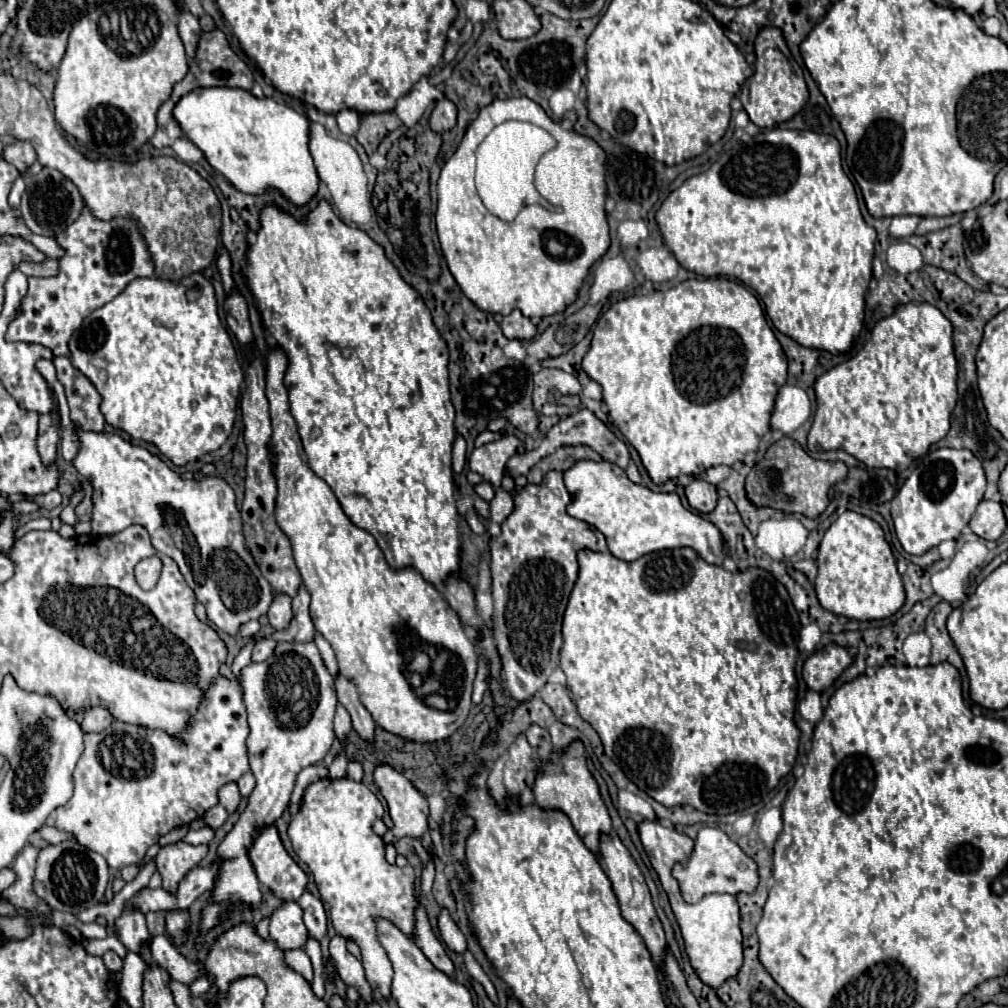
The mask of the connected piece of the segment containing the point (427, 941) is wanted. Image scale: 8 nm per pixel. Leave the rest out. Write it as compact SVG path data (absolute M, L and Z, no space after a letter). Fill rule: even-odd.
M419 900L419 908L417 908L415 916L417 916L417 922L415 922L415 944L423 950L423 954L431 960L431 964L435 968L439 968L443 974L447 974L447 976L453 978L455 966L453 966L451 958L445 954L445 950L443 950L441 942L437 940L437 936L433 934L421 900Z

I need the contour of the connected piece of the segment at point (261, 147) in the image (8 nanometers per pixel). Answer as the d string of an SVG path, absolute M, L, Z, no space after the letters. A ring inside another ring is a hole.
M217 86L217 88L195 88L189 94L181 96L173 108L173 118L179 122L183 134L205 154L207 162L221 172L237 190L245 194L261 194L265 188L281 190L293 204L307 204L317 192L317 170L309 154L309 118L279 104L273 98L255 98L251 92L241 88Z

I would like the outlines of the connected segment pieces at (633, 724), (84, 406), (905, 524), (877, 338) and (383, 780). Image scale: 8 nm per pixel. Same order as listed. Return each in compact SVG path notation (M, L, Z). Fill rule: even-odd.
M675 548L675 550L659 550L659 552L651 552L651 554L645 554L643 558L635 560L635 562L623 562L623 560L617 560L613 554L609 552L591 552L591 550L581 550L577 554L577 560L579 560L579 578L575 582L575 588L569 596L569 604L567 604L567 610L565 610L565 616L563 616L563 648L561 648L561 670L567 676L567 688L571 692L571 698L581 714L583 720L587 720L595 732L599 734L601 742L603 742L603 750L605 754L617 764L621 766L621 770L625 772L625 776L639 788L643 790L645 794L649 794L653 800L657 800L659 804L663 806L681 806L681 804L689 804L705 814L731 814L731 812L739 812L739 810L745 810L749 806L755 806L759 804L777 784L779 780L791 772L791 766L797 758L797 746L799 746L799 728L795 726L793 722L793 714L795 714L795 698L797 698L797 678L795 678L795 658L797 658L797 638L799 638L799 630L801 630L801 624L799 624L799 616L797 616L797 610L785 590L785 586L767 570L763 568L747 568L747 570L741 570L737 574L721 568L721 566L713 566L713 564L707 564L695 550L691 548Z
M55 356L53 364L57 368L57 378L65 388L71 420L85 432L103 432L105 418L99 410L101 396L97 394L95 386L71 366L67 356Z
M937 448L925 454L913 474L891 500L895 534L909 554L925 554L941 540L953 540L969 524L977 504L985 494L985 472L969 450Z
M909 302L909 304L899 304L895 308L895 312L887 318L881 318L873 330L871 330L871 338L869 342L857 352L857 356L853 356L851 360L833 366L829 372L821 374L815 384L815 398L817 398L817 410L815 410L815 418L807 436L807 448L809 452L827 452L827 450L845 450L847 454L855 456L857 460L861 460L865 466L869 468L909 468L917 458L921 458L931 444L939 442L947 432L949 432L949 418L951 418L951 410L957 402L957 360L953 354L953 328L951 322L941 314L941 310L937 310L935 306L927 304L927 302Z
M383 764L375 770L375 782L389 804L395 828L385 832L385 844L393 844L403 836L423 836L429 832L429 802L417 788L397 770Z

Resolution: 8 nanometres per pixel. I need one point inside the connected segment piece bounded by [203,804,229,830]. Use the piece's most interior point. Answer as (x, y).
(216, 817)

